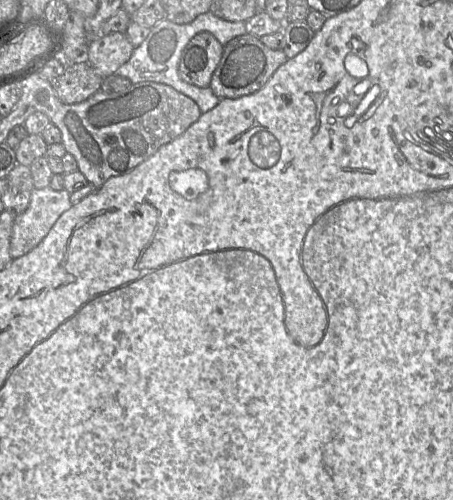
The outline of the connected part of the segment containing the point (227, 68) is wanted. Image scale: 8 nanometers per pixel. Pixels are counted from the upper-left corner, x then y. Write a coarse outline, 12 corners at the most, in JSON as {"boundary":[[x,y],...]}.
{"boundary":[[251,34],[224,46],[209,87],[220,99],[261,89],[287,59]]}

